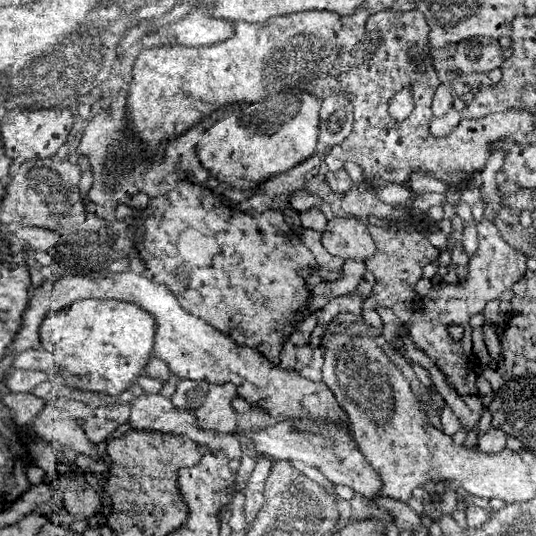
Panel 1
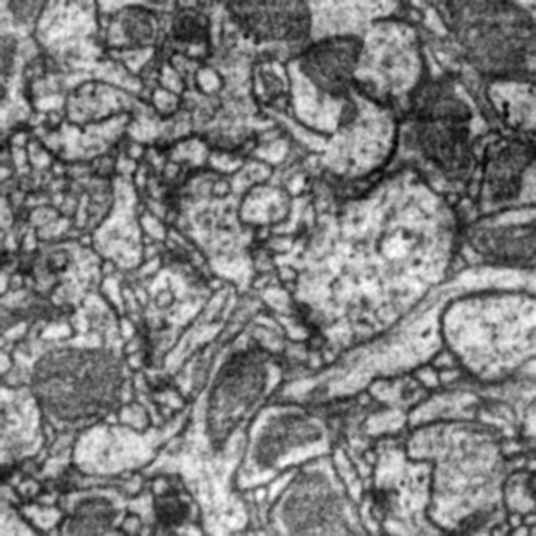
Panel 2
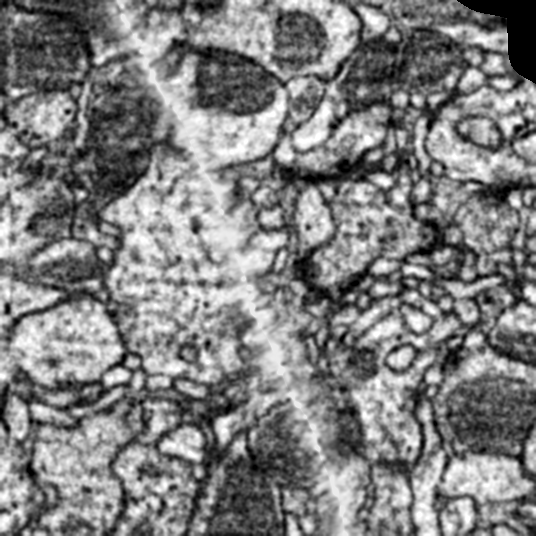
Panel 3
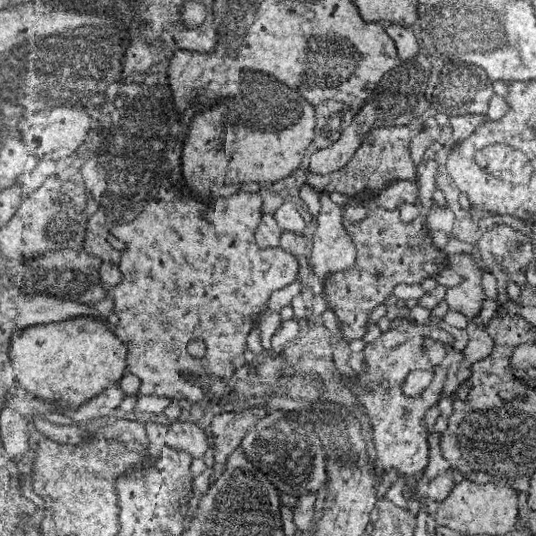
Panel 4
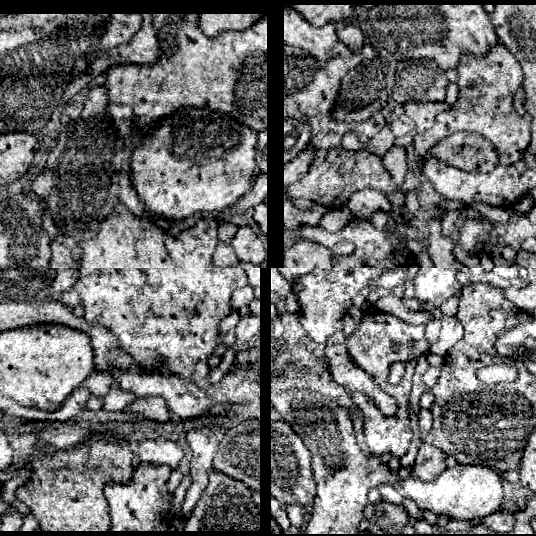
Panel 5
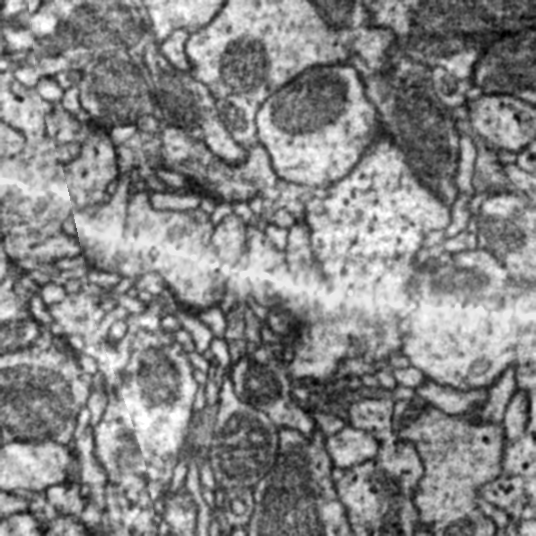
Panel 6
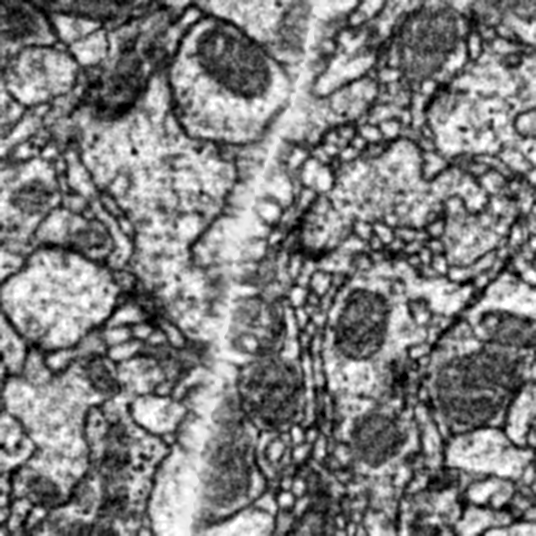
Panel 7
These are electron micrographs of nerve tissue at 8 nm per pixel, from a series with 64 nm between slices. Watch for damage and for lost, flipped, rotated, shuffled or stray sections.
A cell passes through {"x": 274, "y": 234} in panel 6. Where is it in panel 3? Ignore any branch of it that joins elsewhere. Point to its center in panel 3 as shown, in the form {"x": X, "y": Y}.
{"x": 270, "y": 220}

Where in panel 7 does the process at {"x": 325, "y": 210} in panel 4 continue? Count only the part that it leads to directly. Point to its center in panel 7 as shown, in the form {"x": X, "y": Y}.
{"x": 321, "y": 179}

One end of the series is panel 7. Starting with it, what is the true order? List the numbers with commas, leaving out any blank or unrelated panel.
7, 6, 3, 4, 5, 2, 1

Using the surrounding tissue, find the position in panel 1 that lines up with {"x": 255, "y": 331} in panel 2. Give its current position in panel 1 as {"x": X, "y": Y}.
{"x": 345, "y": 329}

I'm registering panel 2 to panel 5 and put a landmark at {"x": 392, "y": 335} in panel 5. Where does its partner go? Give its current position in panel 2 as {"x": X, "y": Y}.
{"x": 167, "y": 286}

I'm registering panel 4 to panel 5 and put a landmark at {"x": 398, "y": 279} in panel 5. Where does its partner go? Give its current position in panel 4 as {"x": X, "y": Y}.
{"x": 430, "y": 291}

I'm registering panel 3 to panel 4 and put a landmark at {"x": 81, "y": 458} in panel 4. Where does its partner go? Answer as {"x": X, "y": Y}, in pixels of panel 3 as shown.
{"x": 85, "y": 445}

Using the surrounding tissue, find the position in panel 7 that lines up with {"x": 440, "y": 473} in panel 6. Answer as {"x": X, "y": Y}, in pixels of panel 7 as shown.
{"x": 68, "y": 436}

